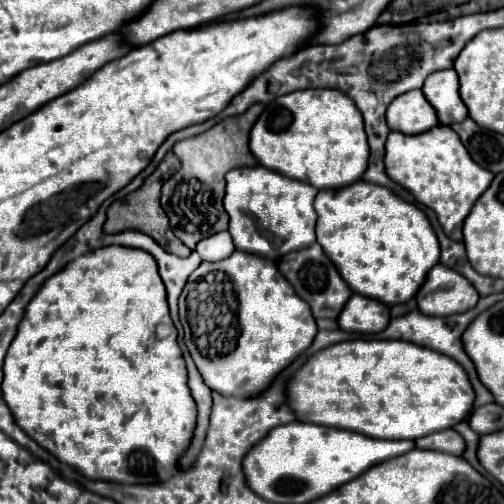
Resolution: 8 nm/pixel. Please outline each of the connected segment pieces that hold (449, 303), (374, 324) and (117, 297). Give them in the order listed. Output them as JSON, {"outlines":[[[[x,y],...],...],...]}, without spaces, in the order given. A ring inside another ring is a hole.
{"outlines":[[[[436,264],[416,292],[420,312],[428,316],[452,316],[452,312],[466,312],[480,300],[476,288],[464,280],[456,270]]],[[[352,294],[338,316],[338,326],[348,332],[376,334],[388,326],[388,306],[360,294]]],[[[108,246],[100,248],[96,252],[82,254],[80,258],[72,260],[50,276],[36,296],[28,302],[24,308],[24,316],[18,324],[18,332],[8,348],[6,362],[4,362],[4,382],[2,392],[6,398],[6,404],[10,406],[16,424],[42,448],[46,448],[50,454],[54,454],[60,462],[66,462],[74,466],[78,472],[82,472],[88,478],[94,480],[114,480],[120,484],[156,484],[160,480],[166,480],[176,472],[178,468],[178,456],[188,448],[194,426],[196,426],[196,404],[190,396],[188,388],[188,376],[186,376],[186,364],[182,358],[182,350],[176,342],[176,328],[168,314],[168,302],[166,302],[166,288],[162,284],[162,278],[158,274],[158,266],[152,254],[140,250],[140,248],[124,248],[124,246]],[[164,324],[170,328],[170,334],[166,338],[158,338],[156,328]]]]}

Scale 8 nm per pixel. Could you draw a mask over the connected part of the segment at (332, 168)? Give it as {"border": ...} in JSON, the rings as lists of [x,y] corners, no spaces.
{"border":[[[308,88],[280,96],[276,104],[290,112],[288,126],[272,130],[270,112],[266,108],[250,132],[252,154],[262,166],[308,182],[318,190],[346,186],[364,176],[370,150],[362,114],[350,96],[332,88]]]}

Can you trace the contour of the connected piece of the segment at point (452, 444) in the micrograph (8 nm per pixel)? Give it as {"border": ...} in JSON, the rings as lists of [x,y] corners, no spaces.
{"border":[[[446,428],[446,430],[434,432],[434,434],[422,436],[414,444],[416,444],[416,448],[440,450],[440,452],[446,452],[446,454],[456,454],[456,456],[462,456],[462,452],[466,448],[462,436],[456,430],[452,430],[452,428]]]}

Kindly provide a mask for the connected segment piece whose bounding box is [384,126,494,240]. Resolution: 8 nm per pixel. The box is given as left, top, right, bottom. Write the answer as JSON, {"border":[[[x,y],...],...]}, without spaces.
{"border":[[[436,126],[414,136],[390,132],[386,140],[384,164],[394,182],[406,186],[418,198],[418,202],[438,214],[438,222],[450,240],[462,240],[464,218],[494,178],[492,172],[468,156],[468,150],[450,126]]]}

